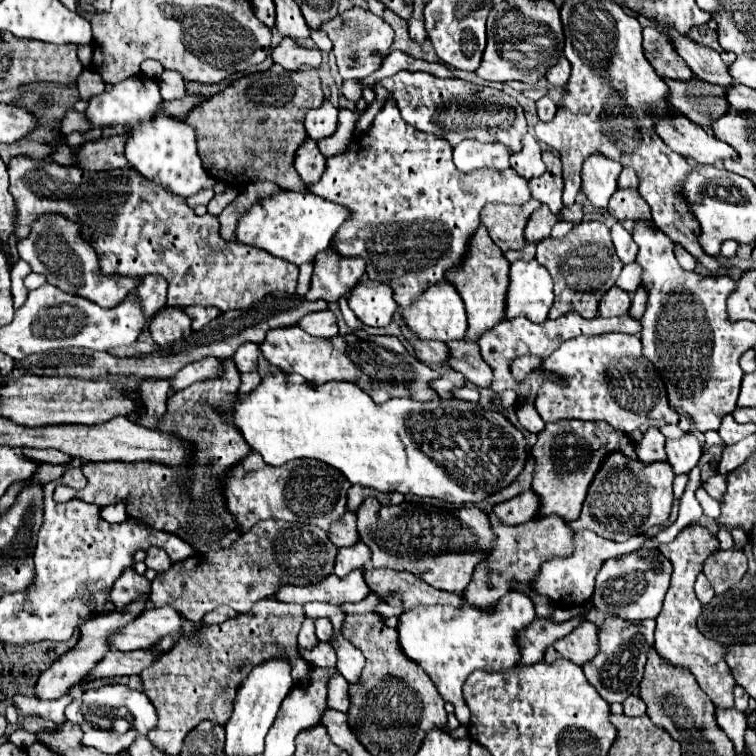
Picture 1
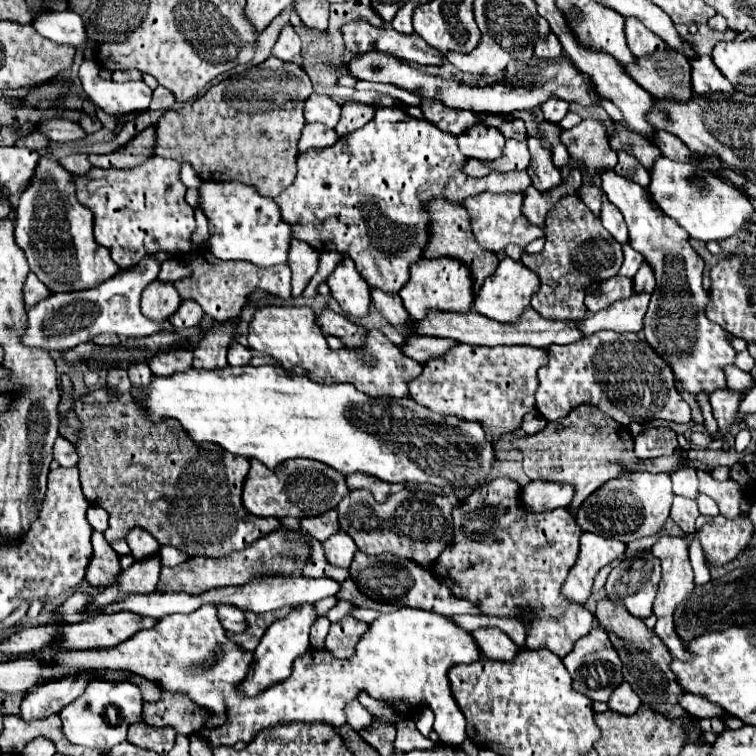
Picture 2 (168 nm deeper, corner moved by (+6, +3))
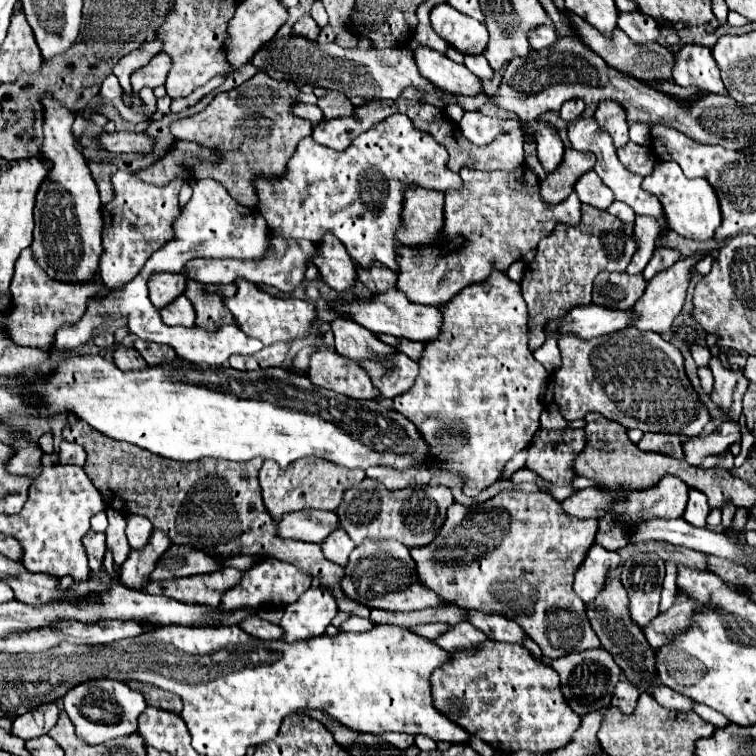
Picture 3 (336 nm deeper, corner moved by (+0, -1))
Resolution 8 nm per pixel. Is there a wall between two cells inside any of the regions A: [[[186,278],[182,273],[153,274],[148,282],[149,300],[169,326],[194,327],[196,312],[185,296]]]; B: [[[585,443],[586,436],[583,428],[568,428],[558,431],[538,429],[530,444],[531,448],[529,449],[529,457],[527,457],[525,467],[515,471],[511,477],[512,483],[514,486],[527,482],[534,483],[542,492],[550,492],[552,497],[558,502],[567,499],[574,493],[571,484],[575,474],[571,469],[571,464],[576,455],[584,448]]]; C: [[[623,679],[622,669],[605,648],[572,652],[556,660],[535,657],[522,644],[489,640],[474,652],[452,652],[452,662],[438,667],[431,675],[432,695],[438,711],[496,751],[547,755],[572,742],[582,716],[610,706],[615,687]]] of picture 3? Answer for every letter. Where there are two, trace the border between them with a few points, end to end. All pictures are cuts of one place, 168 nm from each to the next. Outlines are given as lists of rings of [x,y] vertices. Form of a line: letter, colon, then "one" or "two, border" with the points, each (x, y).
A: two, border (184, 294), (181, 294), (173, 302), (159, 310)
B: two, border (525, 467), (532, 469), (545, 480), (549, 484), (549, 491)
C: two, border (547, 661), (559, 676), (560, 689), (568, 700), (568, 704), (581, 716)

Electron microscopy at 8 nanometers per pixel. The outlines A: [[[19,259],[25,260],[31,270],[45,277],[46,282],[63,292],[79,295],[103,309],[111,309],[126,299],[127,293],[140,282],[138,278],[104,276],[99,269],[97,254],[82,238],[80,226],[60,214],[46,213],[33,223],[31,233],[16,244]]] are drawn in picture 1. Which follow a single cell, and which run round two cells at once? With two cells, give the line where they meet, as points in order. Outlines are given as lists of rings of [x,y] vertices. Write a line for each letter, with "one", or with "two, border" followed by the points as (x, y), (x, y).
A: one

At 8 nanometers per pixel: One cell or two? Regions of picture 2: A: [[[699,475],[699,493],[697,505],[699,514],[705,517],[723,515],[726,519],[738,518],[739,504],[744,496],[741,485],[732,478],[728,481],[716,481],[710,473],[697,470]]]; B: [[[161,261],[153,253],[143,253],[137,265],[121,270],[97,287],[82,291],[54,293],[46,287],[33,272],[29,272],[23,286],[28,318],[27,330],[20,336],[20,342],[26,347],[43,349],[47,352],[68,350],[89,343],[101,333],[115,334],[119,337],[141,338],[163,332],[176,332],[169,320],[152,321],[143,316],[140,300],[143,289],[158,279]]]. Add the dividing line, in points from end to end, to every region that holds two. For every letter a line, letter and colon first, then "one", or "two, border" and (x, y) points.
A: two, border (699, 492), (706, 494), (717, 506), (720, 513)
B: two, border (53, 294), (46, 296), (34, 305), (26, 306)

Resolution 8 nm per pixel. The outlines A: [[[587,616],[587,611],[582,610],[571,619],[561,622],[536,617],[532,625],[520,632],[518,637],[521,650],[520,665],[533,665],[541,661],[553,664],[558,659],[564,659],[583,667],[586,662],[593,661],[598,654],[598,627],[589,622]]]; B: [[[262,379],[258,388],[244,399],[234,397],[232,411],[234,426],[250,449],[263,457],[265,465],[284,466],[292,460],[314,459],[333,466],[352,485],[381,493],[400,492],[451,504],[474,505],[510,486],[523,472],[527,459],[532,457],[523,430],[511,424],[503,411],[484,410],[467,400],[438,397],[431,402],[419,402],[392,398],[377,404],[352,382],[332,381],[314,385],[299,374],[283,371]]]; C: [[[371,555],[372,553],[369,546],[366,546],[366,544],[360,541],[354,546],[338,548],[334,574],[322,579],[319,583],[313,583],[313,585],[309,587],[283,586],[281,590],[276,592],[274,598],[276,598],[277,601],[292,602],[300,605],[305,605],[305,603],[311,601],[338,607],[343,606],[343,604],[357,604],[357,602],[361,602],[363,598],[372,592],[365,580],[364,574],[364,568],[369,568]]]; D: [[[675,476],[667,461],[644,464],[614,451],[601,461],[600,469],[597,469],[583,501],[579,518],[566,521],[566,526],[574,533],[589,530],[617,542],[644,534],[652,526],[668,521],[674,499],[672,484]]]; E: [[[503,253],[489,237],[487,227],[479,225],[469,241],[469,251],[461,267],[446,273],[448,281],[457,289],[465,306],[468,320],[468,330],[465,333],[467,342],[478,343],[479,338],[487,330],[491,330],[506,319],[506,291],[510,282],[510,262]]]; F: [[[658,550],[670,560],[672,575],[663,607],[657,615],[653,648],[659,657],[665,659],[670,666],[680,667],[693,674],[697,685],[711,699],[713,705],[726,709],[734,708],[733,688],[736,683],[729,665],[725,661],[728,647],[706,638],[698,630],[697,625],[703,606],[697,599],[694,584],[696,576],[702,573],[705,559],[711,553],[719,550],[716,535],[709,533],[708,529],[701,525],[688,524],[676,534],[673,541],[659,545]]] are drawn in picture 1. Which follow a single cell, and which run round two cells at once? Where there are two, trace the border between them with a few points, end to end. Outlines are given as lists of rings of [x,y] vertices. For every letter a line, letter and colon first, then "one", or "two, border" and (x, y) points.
A: two, border (587, 620), (553, 642), (544, 652), (544, 660)
B: one
C: two, border (363, 568), (353, 569), (343, 577), (338, 577), (334, 572)
D: one
E: one
F: one

